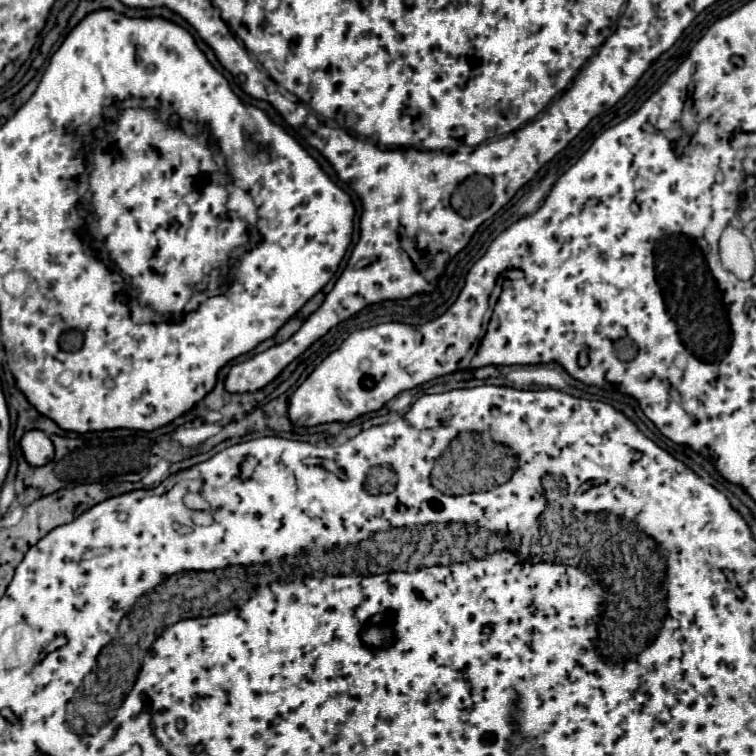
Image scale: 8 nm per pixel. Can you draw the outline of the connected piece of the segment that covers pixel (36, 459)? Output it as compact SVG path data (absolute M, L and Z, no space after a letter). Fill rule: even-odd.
M38 429L24 433L24 437L20 441L20 447L24 451L26 461L34 467L42 467L48 461L52 461L52 457L54 457L52 441L48 439L48 435L44 431L38 431Z

